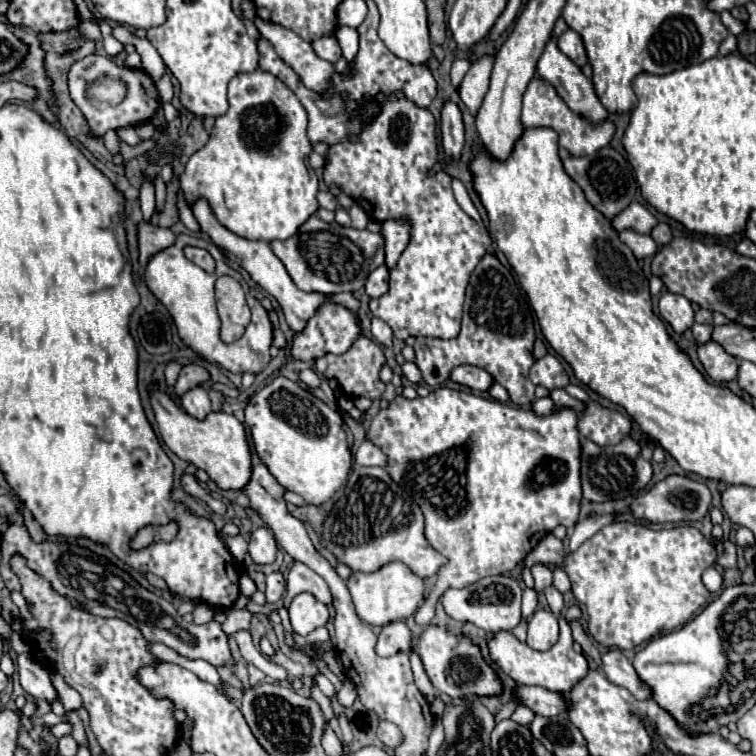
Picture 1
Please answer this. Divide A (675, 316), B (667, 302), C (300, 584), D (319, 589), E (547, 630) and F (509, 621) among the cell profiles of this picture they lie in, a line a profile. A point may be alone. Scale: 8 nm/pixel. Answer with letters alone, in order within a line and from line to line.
A B
C D
E
F

